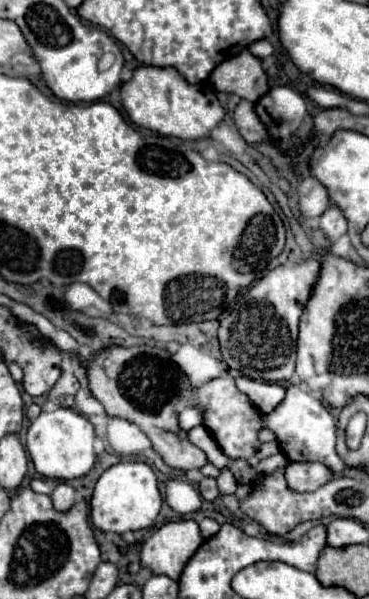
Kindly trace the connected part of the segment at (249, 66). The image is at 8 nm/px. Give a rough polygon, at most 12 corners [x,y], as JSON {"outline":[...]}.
{"outline":[[248,49],[210,75],[216,91],[256,103],[270,87]]}

